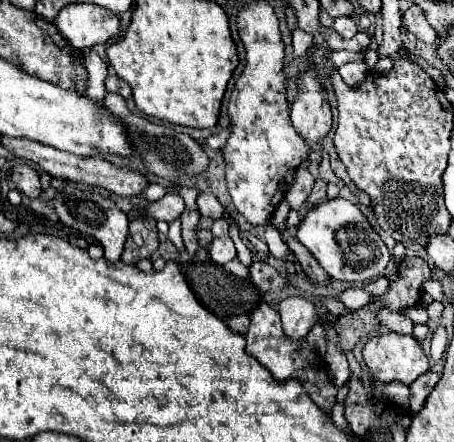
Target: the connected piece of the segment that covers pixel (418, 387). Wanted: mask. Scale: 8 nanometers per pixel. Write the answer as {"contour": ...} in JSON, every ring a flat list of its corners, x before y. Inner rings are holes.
{"contour":[[426,372,420,378,416,378,408,388,410,388,410,408,416,414,418,410,422,410,428,394,432,392,432,388,438,382,438,374,436,372]]}

